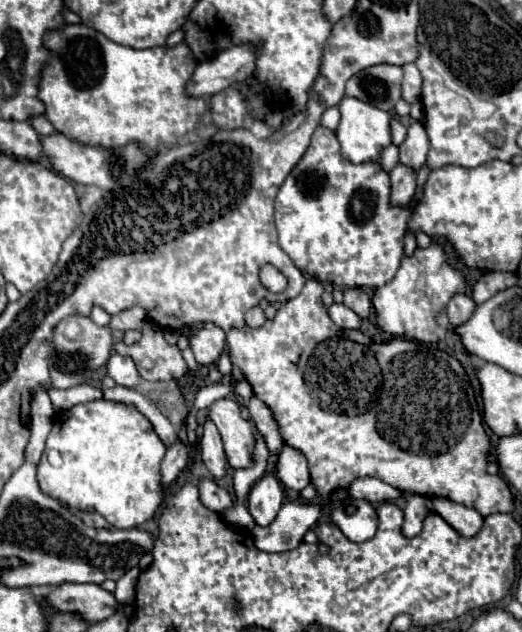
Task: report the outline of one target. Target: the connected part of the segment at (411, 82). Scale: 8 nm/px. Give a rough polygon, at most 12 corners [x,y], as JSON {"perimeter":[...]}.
{"perimeter":[[405,64],[403,100],[419,100],[423,78],[415,64]]}

